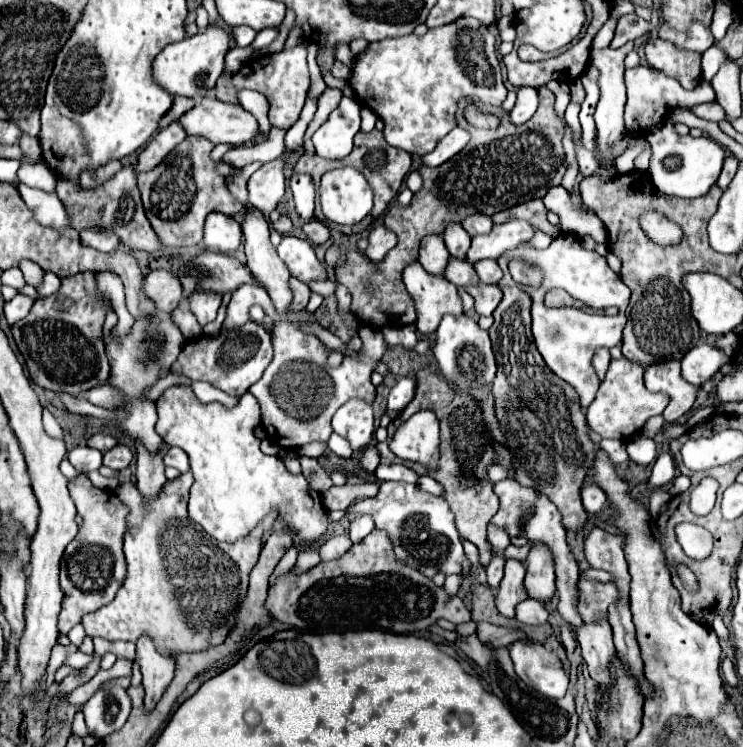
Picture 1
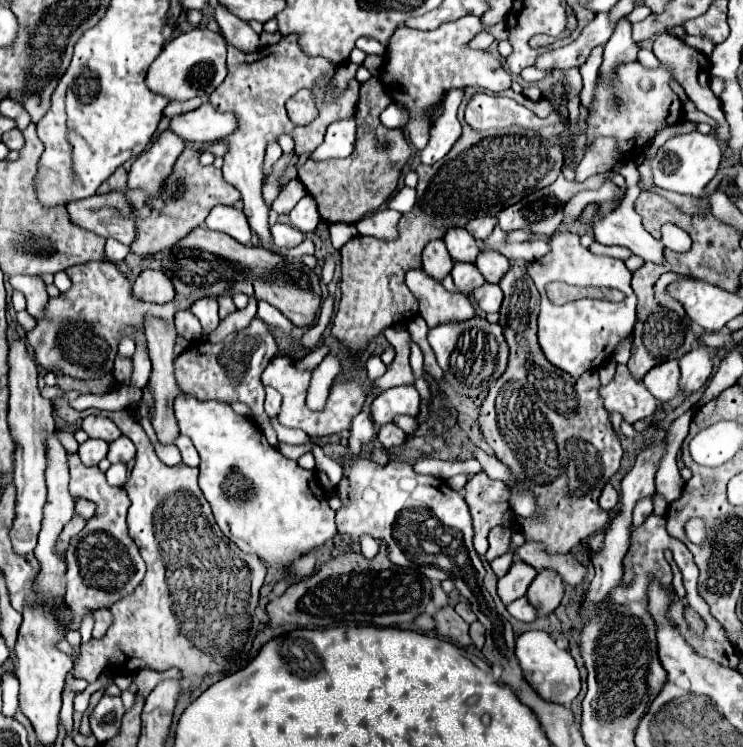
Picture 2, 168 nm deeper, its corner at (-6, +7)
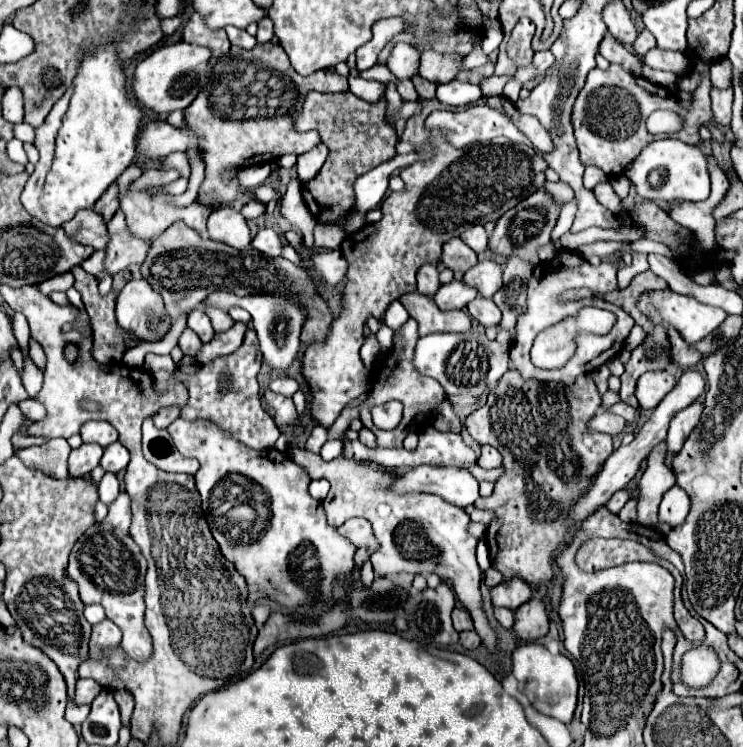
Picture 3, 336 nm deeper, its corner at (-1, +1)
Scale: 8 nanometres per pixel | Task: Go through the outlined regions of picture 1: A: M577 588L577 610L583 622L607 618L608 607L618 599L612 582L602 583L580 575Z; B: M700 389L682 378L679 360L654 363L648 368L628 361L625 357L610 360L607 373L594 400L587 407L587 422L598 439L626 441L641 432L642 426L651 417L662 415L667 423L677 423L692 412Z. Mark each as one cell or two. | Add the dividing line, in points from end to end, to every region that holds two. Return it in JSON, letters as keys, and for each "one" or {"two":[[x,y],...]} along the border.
{"A":"one","B":{"two":[[644,369],[643,385],[652,392],[661,392],[668,399],[662,414]]}}

